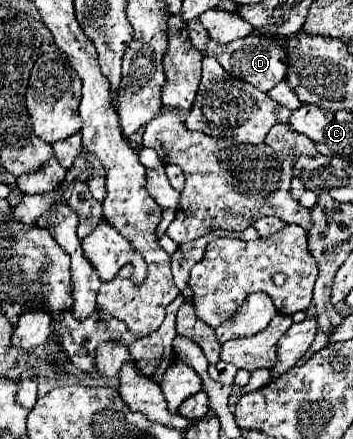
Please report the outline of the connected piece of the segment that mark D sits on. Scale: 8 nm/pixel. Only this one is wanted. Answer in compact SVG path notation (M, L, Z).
M247 36L247 38L231 42L231 44L217 44L211 40L205 48L205 54L217 58L217 62L225 68L225 72L253 84L261 92L269 92L273 86L277 86L285 78L285 70L287 70L285 44L271 42L265 36Z

